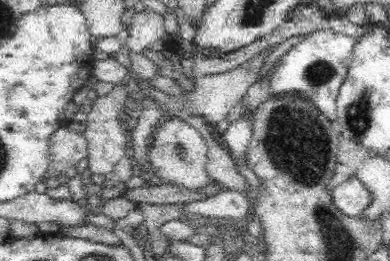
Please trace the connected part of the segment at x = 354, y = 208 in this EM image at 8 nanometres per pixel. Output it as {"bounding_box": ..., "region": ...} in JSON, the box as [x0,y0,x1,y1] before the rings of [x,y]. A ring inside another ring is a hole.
{"bounding_box":[331,175,373,217],"region":[[[357,175],[334,187],[331,196],[335,206],[349,217],[361,216],[373,201],[371,190],[357,178]]]}

